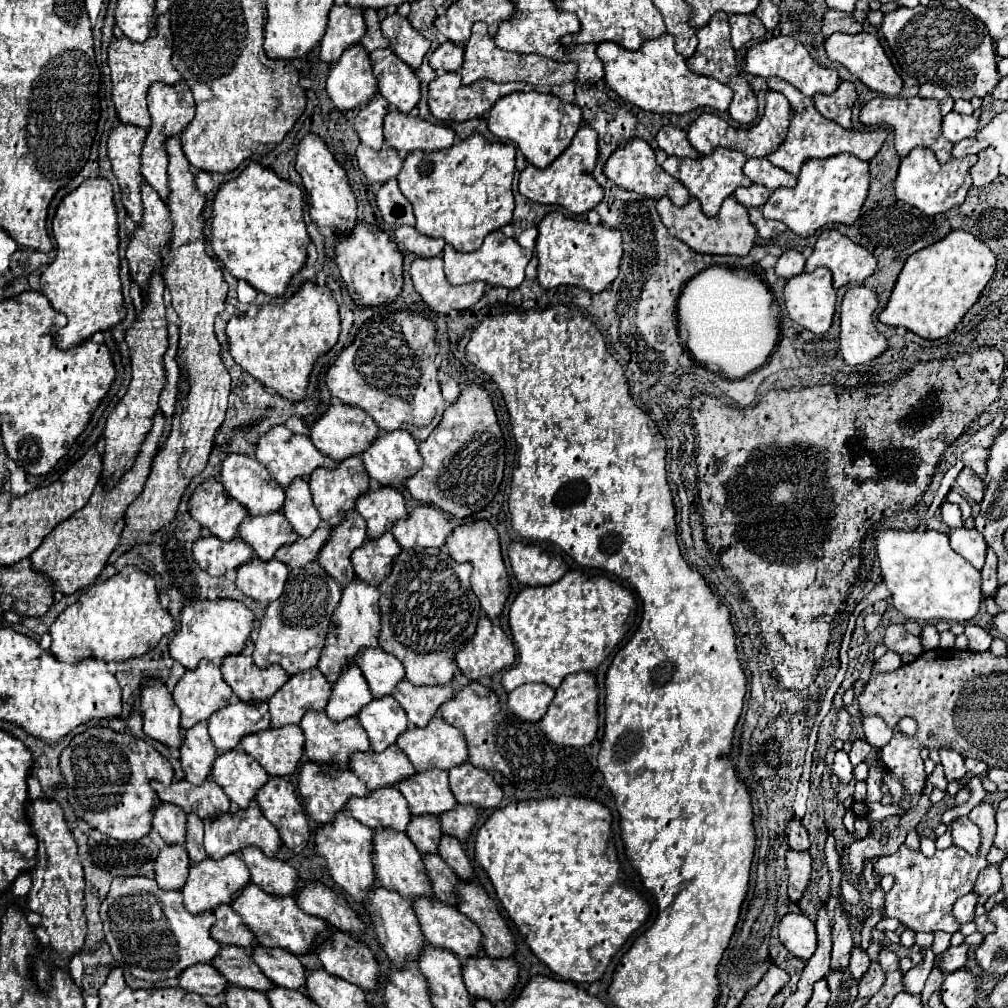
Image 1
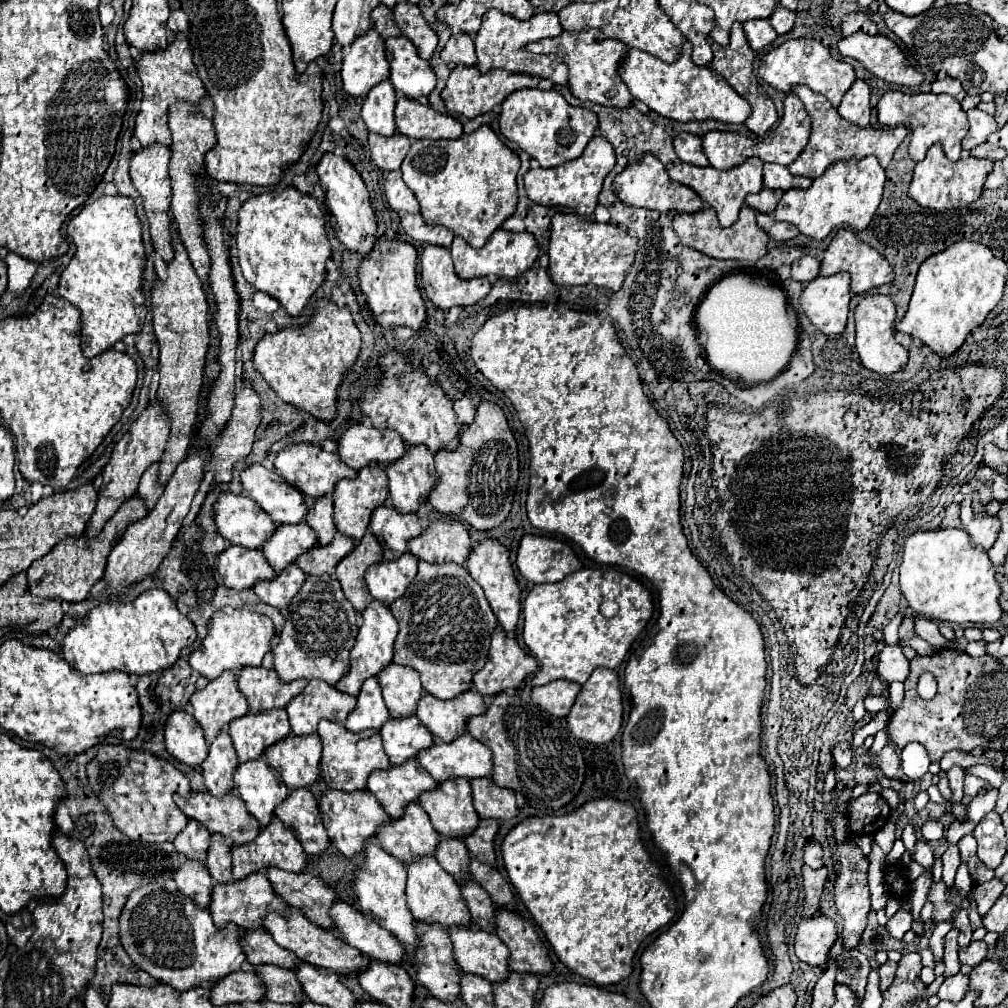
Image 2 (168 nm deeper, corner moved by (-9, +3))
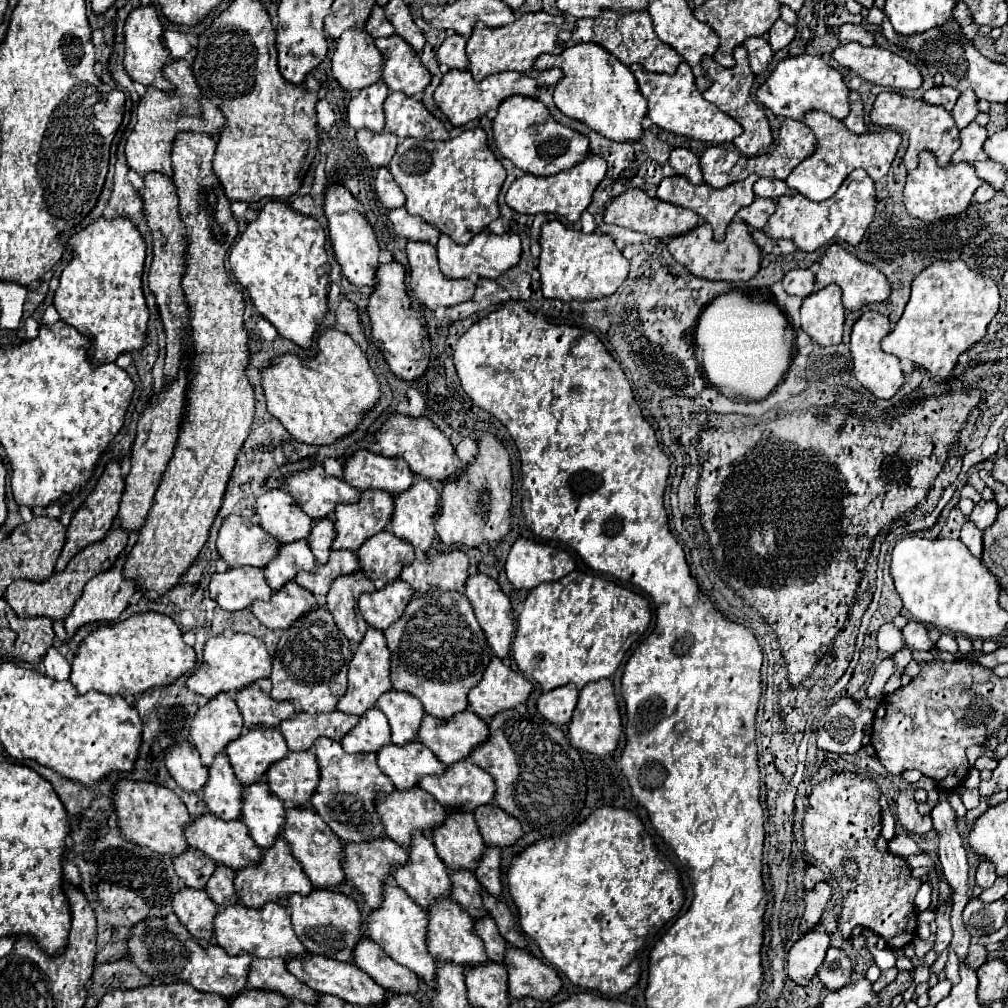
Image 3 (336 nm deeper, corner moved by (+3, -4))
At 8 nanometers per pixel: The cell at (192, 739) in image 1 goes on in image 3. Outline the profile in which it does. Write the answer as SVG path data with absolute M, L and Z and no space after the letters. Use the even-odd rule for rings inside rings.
M224 752L218 754L218 758L214 758L212 766L208 768L208 782L202 788L206 808L222 820L238 818L240 816L240 790L242 790L242 784L234 776L228 756Z

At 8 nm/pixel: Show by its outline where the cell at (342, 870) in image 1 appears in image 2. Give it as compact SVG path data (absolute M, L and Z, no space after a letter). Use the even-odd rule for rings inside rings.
M374 841L366 843L366 859L362 865L356 867L354 891L358 895L358 905L364 915L370 915L380 927L390 931L398 941L418 947L418 929L410 909L406 907L406 869L398 859L378 847Z

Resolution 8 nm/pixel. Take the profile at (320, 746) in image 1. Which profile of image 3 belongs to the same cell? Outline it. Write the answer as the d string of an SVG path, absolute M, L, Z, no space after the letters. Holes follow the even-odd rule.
M318 738L318 742L314 742L312 746L312 752L316 754L320 766L320 782L318 790L312 796L312 806L332 828L332 832L346 842L360 842L384 836L380 818L374 812L374 798L378 790L392 792L394 784L378 768L376 754L346 754L340 742L334 742L330 738Z

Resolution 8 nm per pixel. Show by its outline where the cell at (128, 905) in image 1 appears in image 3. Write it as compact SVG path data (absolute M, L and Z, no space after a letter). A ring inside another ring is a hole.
M170 914L166 918L144 918L142 922L130 928L126 948L130 952L130 960L138 966L146 976L162 984L186 982L202 992L212 992L222 998L230 998L246 988L246 974L252 962L250 954L230 956L222 946L212 942L202 942L202 938L194 938L180 920Z

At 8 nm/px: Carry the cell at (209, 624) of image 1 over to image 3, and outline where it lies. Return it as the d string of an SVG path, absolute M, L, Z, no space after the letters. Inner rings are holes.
M236 632L232 636L218 634L214 638L208 638L204 646L204 656L202 656L202 668L196 668L188 676L188 688L196 694L202 694L204 698L214 698L218 692L228 692L228 690L240 690L260 678L270 676L272 662L270 654L260 638L254 638L250 634Z

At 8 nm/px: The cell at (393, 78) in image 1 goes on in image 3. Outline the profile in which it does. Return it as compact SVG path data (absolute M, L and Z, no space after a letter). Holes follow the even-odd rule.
M400 36L378 38L376 46L384 56L382 80L392 92L414 96L430 84L430 72L418 60L418 54Z

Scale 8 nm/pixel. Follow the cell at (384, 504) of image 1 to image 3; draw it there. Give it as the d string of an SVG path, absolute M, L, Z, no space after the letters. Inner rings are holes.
M386 530L382 534L374 534L374 538L368 538L356 554L360 568L376 588L392 582L396 576L400 576L402 566L414 560L414 548Z

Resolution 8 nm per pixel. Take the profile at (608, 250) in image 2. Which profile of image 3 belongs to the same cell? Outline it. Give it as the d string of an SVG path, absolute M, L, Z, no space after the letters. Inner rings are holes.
M552 220L542 226L540 246L542 254L538 272L546 298L558 298L562 302L606 298L614 294L628 276L630 262L606 234L584 234L582 230L566 228L562 222Z

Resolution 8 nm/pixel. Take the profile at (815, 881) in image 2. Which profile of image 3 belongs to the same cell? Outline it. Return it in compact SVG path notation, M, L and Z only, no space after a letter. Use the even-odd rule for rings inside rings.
M818 882L812 890L804 892L806 910L804 910L804 916L802 916L802 922L800 922L800 932L802 934L808 932L820 920L830 896L832 896L832 888L826 882Z

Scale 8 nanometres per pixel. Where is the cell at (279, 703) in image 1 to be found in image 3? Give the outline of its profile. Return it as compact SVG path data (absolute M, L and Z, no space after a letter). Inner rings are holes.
M334 710L332 714L306 714L298 712L294 718L288 718L280 724L280 730L286 738L290 750L308 750L318 736L328 736L340 740L348 730L358 724L358 716L342 714Z

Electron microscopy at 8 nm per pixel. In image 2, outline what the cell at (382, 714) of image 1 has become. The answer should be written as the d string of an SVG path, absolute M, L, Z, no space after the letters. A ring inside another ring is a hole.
M410 715L410 719L390 719L390 723L382 727L380 735L392 765L404 765L422 749L430 749L434 745L432 733L416 715Z

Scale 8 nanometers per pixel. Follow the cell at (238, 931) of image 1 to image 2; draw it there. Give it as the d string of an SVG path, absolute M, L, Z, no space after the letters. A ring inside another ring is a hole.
M266 929L244 931L242 945L246 947L248 963L254 965L254 967L258 967L258 965L276 965L276 967L284 967L284 969L296 969L298 963L300 963L292 955L292 951L282 949Z

